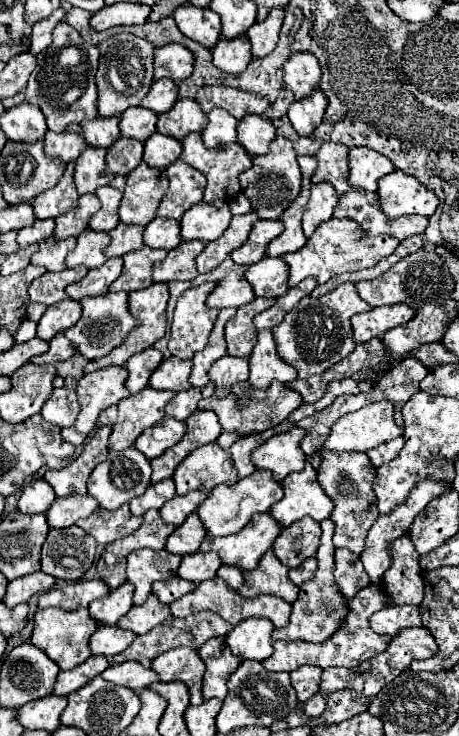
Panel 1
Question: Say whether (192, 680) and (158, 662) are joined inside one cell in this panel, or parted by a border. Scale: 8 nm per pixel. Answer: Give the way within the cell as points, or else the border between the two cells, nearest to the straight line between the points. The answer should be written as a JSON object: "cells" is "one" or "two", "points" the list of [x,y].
{"cells":"one","points":[[177,671]]}

